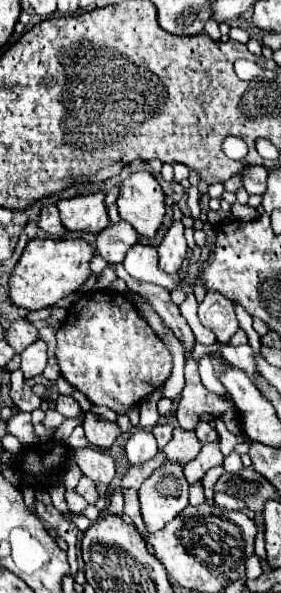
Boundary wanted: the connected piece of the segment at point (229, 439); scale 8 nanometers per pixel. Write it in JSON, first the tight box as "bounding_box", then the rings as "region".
{"bounding_box":[214,418,253,456],"region":[[[214,418],[214,420],[219,434],[219,447],[224,456],[228,456],[233,451],[234,446],[238,443],[249,444],[249,446],[253,444],[245,434],[241,434],[241,436],[231,434],[221,419]]]}

